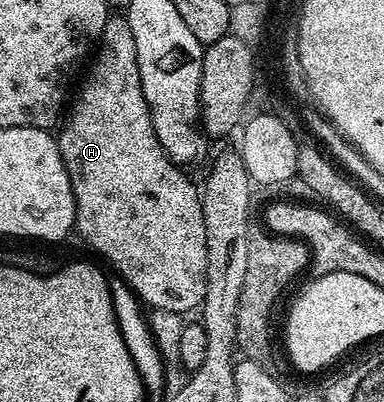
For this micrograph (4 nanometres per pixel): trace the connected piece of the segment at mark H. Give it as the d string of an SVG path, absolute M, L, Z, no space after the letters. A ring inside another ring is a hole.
M125 16L107 21L93 58L94 67L74 102L74 111L65 119L62 134L57 135L58 151L74 193L76 234L119 270L115 271L122 281L150 310L189 315L189 310L197 311L206 299L206 233L199 187L194 187L182 171L185 169L166 155L156 136L144 100L136 40L132 40Z

